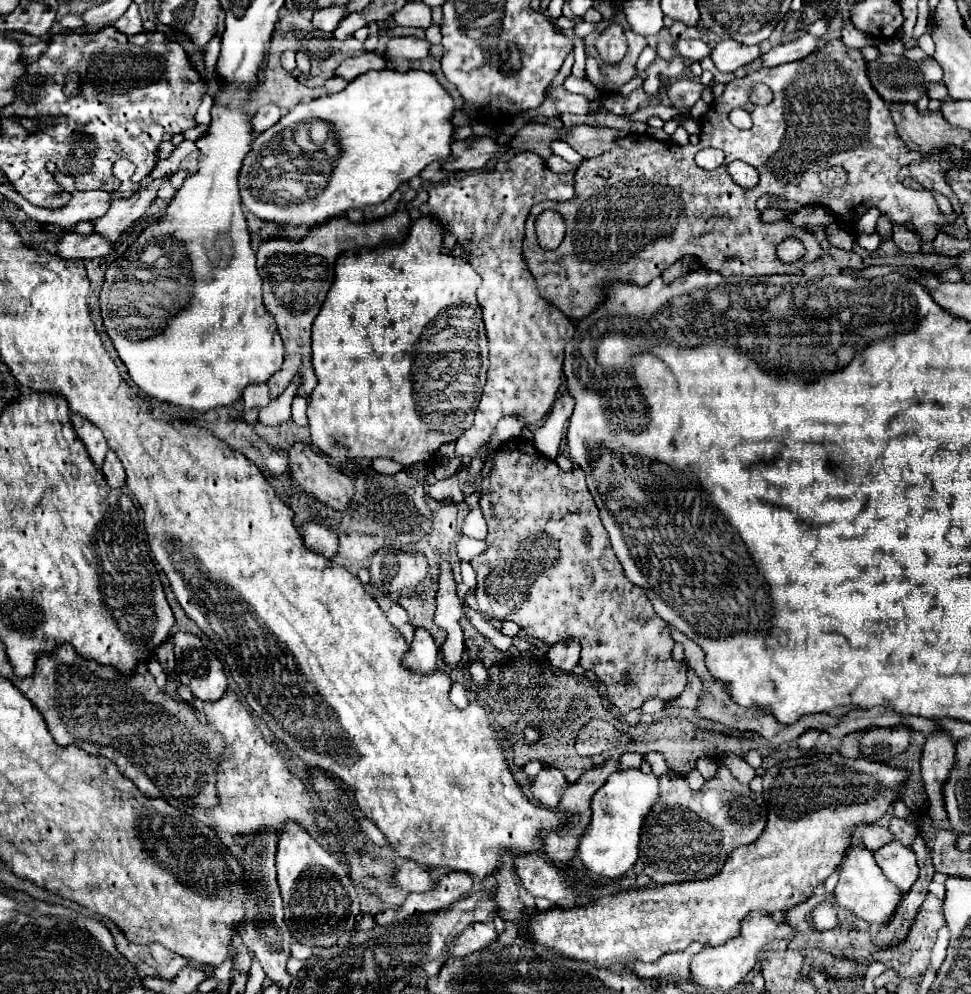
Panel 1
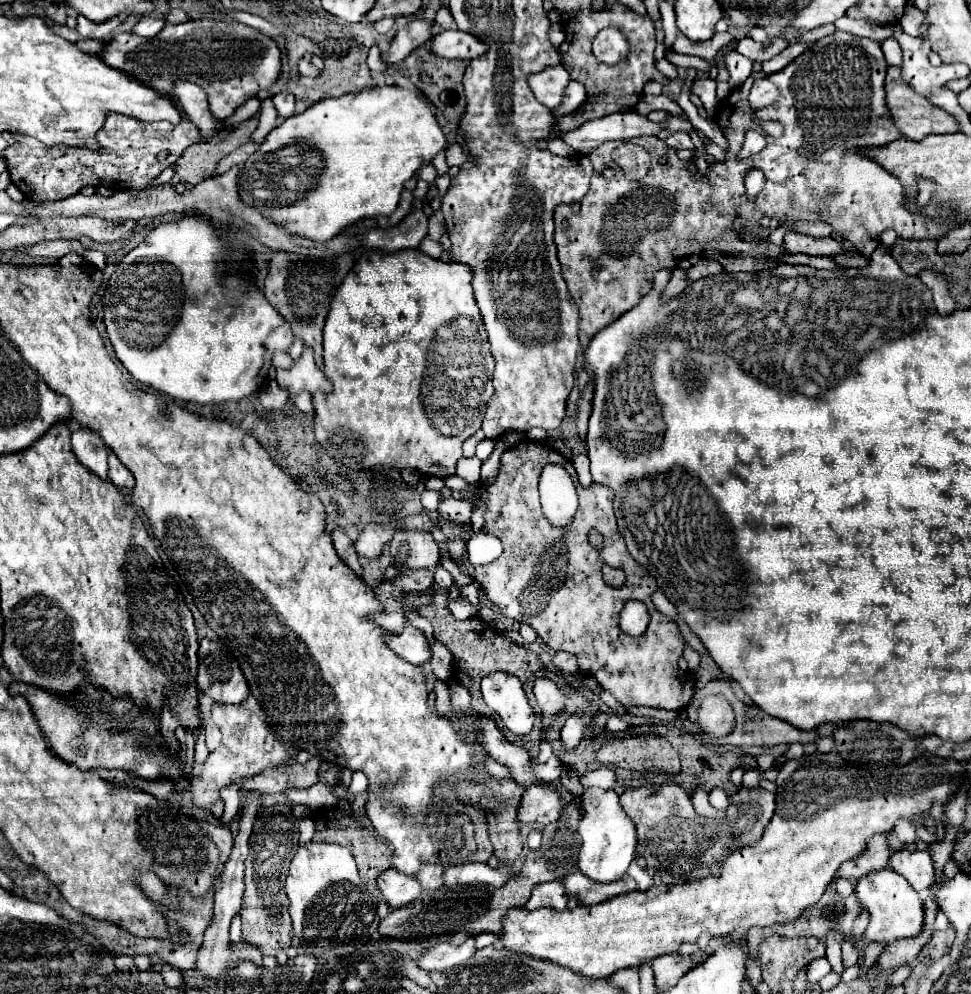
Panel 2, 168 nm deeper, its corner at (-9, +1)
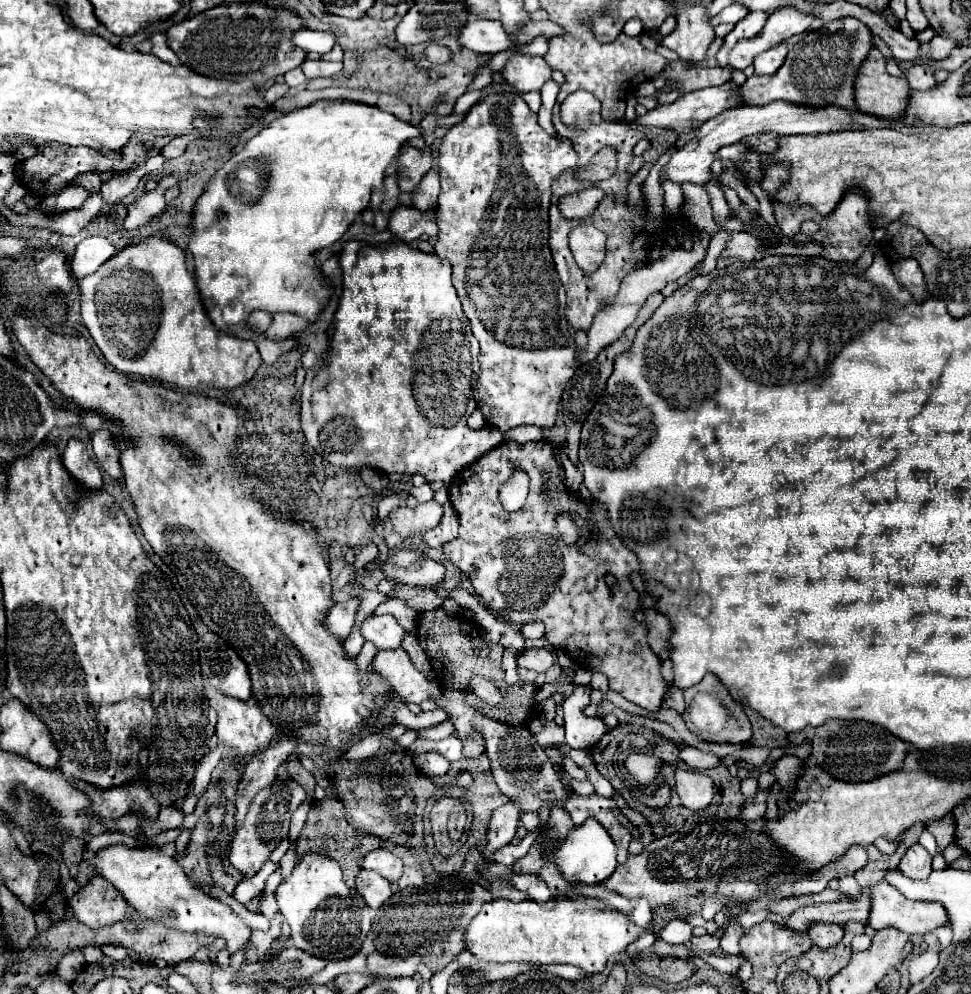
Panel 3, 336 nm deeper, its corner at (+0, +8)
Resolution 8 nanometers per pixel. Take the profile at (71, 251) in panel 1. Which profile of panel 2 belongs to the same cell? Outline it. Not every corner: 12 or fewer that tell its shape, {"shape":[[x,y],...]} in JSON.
{"shape":[[44,241],[22,249],[34,257],[60,259],[72,253],[70,241]]}

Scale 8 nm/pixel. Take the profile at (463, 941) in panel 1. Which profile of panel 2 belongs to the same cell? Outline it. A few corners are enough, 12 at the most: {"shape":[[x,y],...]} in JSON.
{"shape":[[476,935],[460,945],[438,943],[418,965],[446,971],[476,953]]}

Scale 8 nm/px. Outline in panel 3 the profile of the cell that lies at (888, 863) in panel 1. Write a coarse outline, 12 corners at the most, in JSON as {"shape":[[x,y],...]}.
{"shape":[[911,846],[899,870],[913,880],[931,874],[931,854]]}

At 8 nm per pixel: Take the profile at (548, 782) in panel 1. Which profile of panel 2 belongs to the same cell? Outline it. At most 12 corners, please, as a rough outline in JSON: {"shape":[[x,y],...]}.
{"shape":[[558,781],[522,793],[518,821],[554,823],[564,807]]}

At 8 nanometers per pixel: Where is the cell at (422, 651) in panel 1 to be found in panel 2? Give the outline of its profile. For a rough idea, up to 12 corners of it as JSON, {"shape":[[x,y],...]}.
{"shape":[[410,623],[386,643],[400,659],[422,665],[428,637]]}

